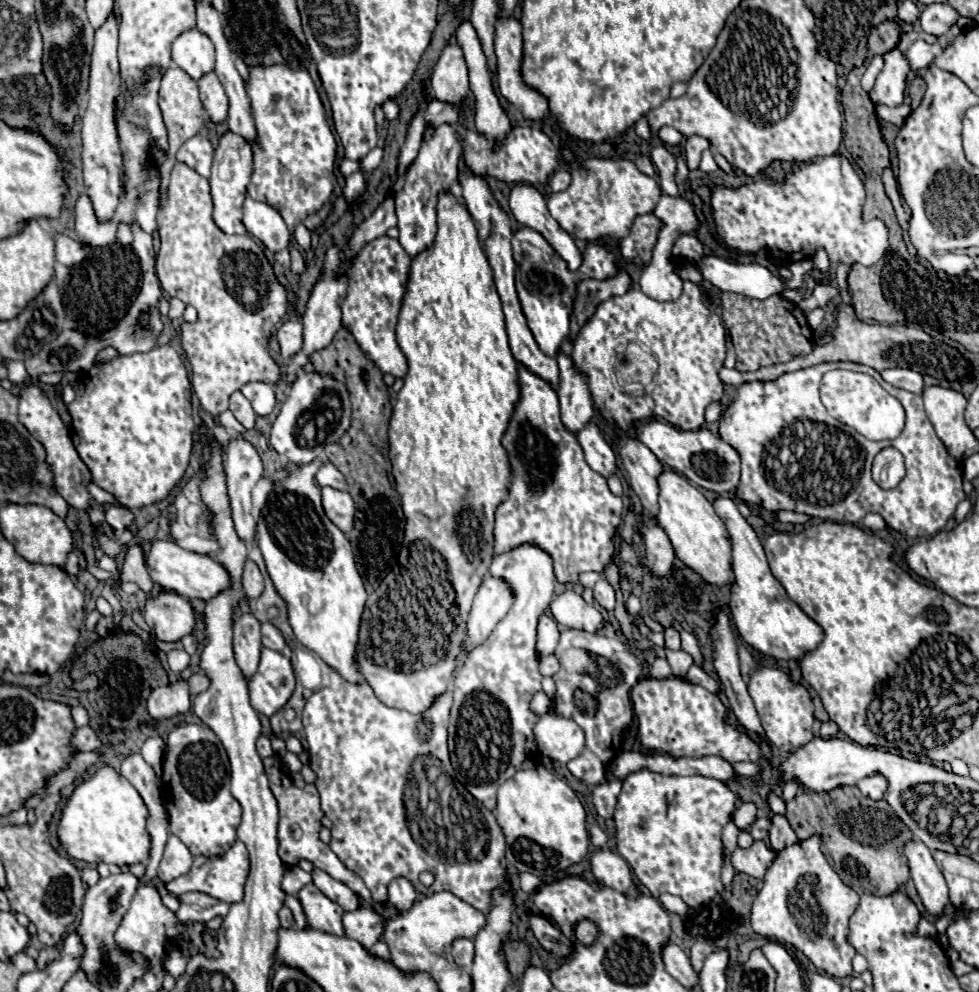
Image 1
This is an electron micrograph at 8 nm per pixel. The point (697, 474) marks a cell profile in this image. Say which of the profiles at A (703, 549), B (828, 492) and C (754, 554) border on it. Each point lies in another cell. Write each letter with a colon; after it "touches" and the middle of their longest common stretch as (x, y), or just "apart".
A: touches (684, 476)
B: touches (739, 458)
C: touches (724, 494)

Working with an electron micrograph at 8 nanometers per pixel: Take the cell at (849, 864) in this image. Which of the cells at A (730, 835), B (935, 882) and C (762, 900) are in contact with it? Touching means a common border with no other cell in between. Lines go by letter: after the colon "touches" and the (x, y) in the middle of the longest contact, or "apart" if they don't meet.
A: apart
B: touches (904, 856)
C: touches (829, 863)

